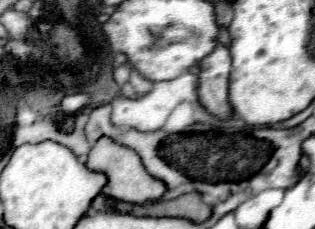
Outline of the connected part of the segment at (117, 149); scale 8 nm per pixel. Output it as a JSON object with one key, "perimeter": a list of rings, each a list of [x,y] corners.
{"perimeter":[[[100,137],[94,147],[88,153],[88,169],[92,171],[102,171],[108,177],[108,183],[104,185],[102,193],[108,197],[114,197],[118,201],[128,201],[128,203],[146,203],[146,201],[154,201],[160,199],[166,193],[164,183],[160,183],[160,179],[148,175],[148,171],[144,169],[140,157],[136,151],[132,151],[126,145],[116,143],[110,137]]]}

